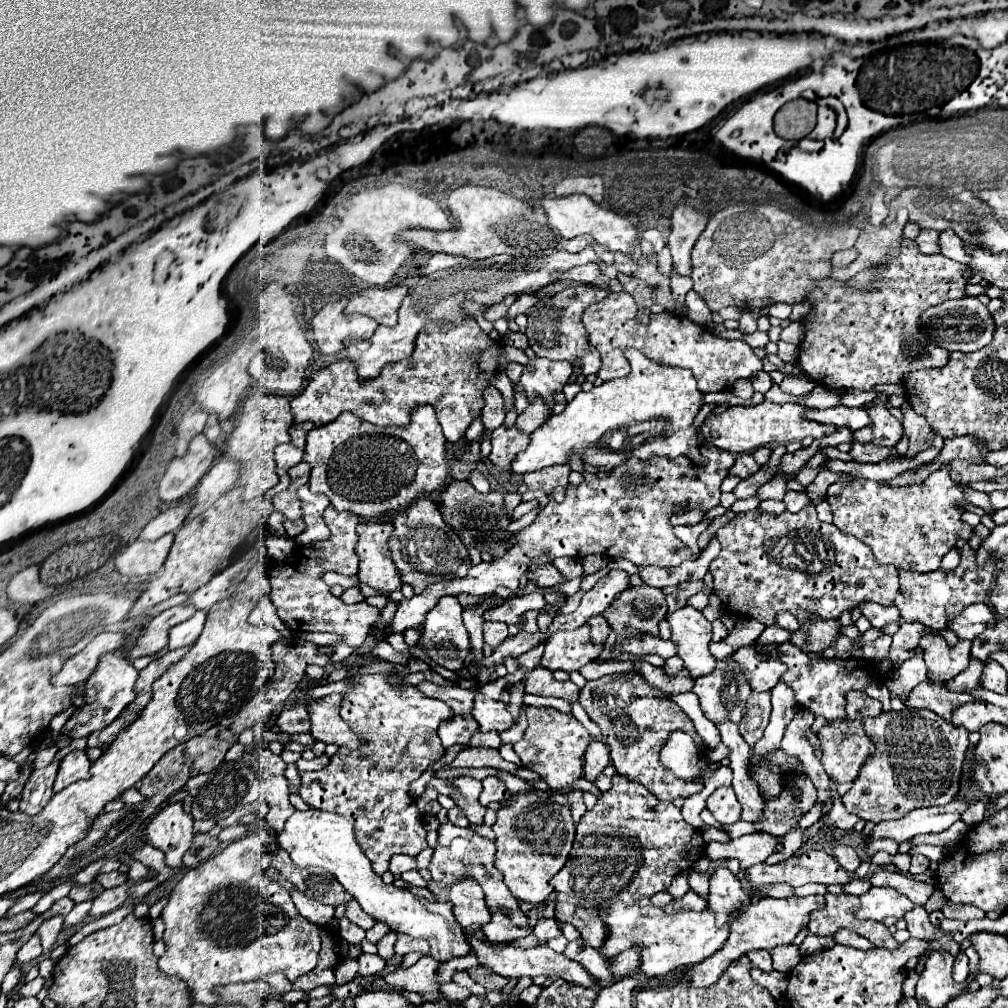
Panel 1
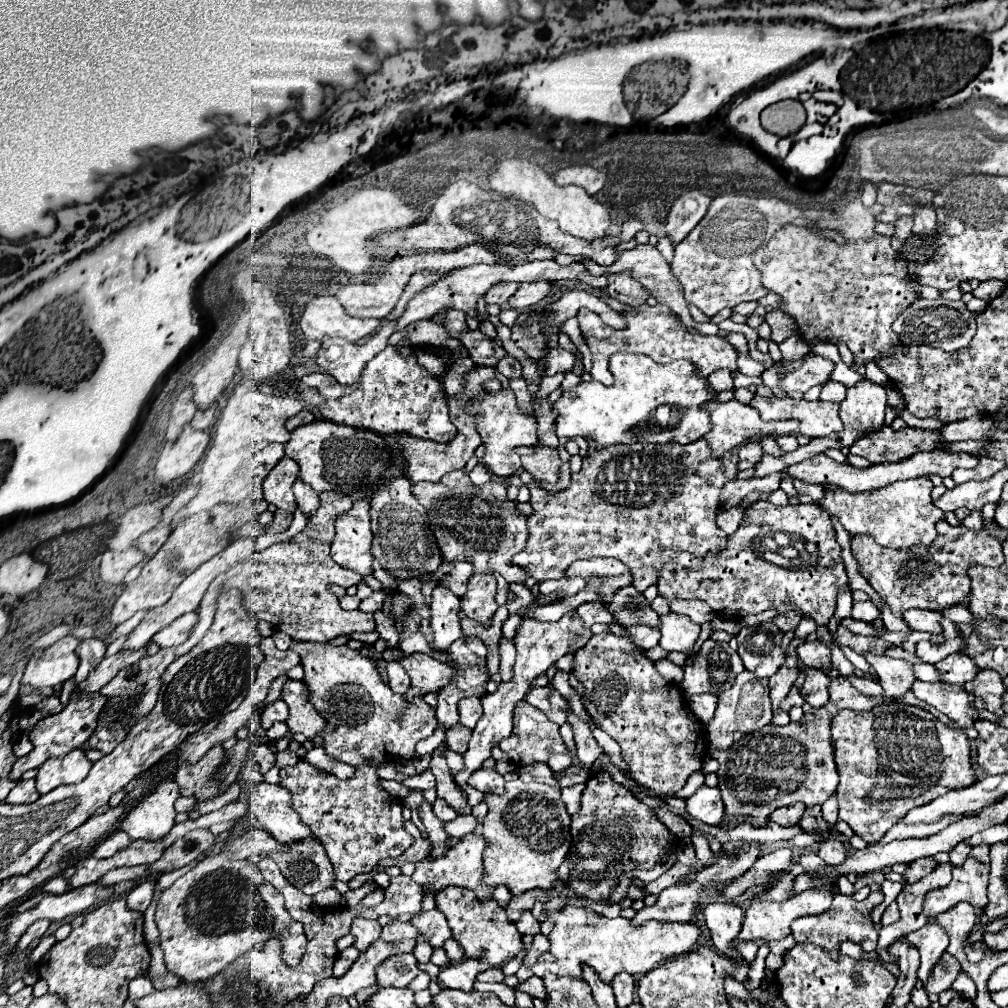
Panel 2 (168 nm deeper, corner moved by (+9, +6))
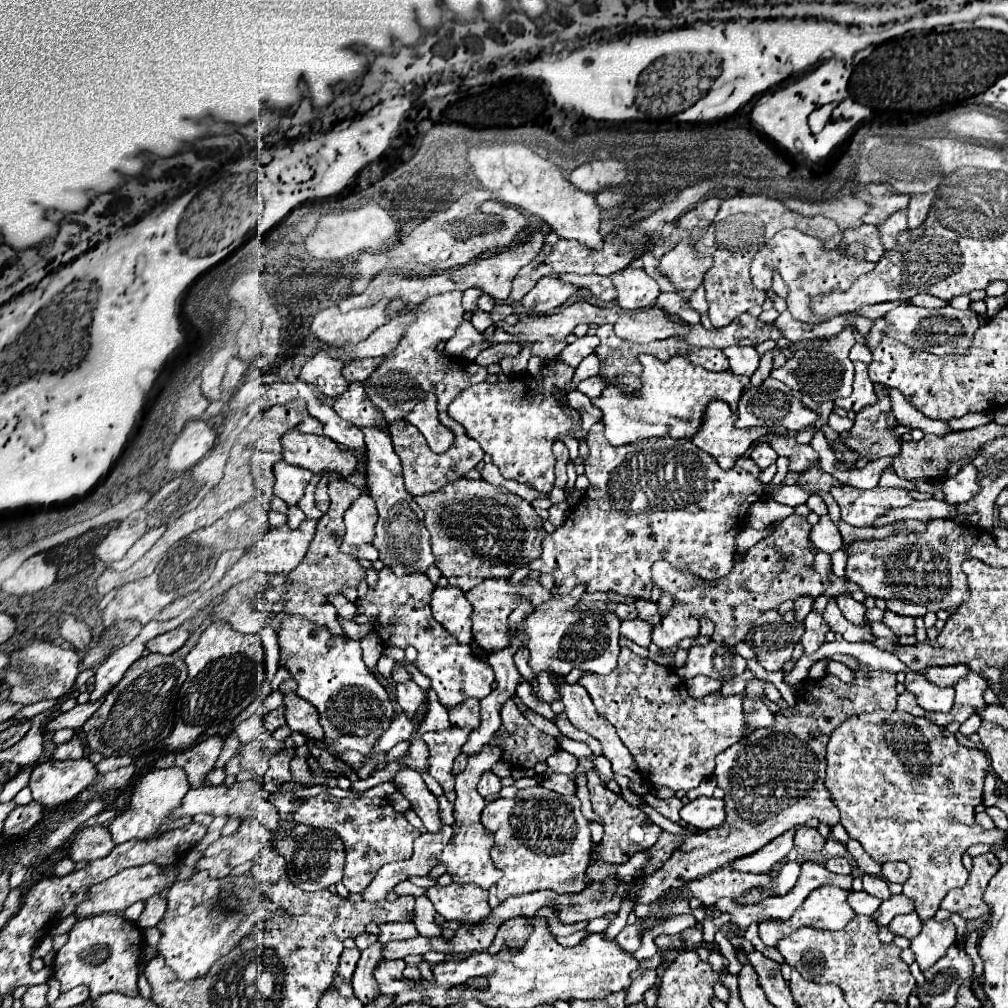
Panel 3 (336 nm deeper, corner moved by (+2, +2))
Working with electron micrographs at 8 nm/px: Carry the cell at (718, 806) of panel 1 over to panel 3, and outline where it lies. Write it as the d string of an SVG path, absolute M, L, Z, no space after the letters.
M699 796L687 802L679 814L687 824L697 826L701 830L709 830L709 828L717 828L719 824L723 824L725 808L723 808L723 800Z

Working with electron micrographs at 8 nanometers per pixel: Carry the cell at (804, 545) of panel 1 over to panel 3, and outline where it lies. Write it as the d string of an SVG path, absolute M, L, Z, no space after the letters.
M789 516L781 520L779 528L759 544L755 544L745 558L721 580L715 582L713 588L703 588L703 580L699 576L691 576L689 572L679 572L671 568L665 560L653 564L653 582L661 586L665 592L673 594L673 598L687 608L691 608L693 616L709 618L715 624L713 640L735 646L745 640L749 626L753 620L765 610L777 610L781 602L795 600L799 596L821 596L829 586L831 560L829 554L819 552L809 540L811 526L803 516Z

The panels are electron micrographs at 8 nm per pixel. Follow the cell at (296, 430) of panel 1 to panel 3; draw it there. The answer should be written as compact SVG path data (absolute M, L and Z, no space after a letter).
M307 416L307 420L303 420L297 428L307 434L323 434L323 424L319 424L319 420L315 420L313 416Z

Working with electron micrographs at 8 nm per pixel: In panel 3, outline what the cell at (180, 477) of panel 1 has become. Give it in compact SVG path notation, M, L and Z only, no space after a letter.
M189 420L169 450L167 468L181 474L193 468L215 444L217 432L203 420Z

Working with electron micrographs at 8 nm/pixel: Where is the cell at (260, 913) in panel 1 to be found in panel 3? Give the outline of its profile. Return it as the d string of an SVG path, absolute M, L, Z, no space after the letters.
M195 872L191 878L175 882L167 894L167 900L169 904L165 916L157 924L161 932L157 952L181 980L205 976L219 956L239 944L253 922L267 920L267 916L279 912L279 908L275 908L269 900L259 900L249 874L215 880L209 878L207 872Z

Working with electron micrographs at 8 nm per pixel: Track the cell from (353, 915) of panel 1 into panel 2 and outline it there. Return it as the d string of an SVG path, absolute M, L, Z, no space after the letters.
M356 916L354 922L352 922L352 928L350 928L350 934L356 936L356 942L354 946L358 950L364 950L368 948L374 940L380 938L380 924L378 920L366 920L362 916Z

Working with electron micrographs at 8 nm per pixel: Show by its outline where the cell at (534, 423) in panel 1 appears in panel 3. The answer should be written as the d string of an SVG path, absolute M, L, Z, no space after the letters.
M591 354L591 356L587 356L587 358L579 364L579 368L577 368L577 372L575 372L575 378L577 378L577 380L585 380L585 378L591 378L591 376L599 376L599 370L601 370L599 356L597 356L597 354Z

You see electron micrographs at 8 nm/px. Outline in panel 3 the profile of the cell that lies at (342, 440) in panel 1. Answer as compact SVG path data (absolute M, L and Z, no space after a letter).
M291 428L283 434L283 460L293 466L311 470L313 474L329 472L339 478L349 478L357 466L351 452L343 452L333 440L315 434L303 434Z

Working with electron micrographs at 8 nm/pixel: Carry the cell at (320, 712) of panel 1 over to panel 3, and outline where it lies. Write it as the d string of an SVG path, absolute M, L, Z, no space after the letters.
M287 678L279 690L283 692L283 706L285 706L285 720L287 726L295 732L307 734L311 740L321 740L323 738L323 728L319 724L319 714L313 704L307 700L299 700L295 692L295 680Z

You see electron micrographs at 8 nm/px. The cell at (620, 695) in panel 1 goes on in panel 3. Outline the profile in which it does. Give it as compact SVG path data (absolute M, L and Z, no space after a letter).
M621 648L619 664L609 676L585 674L579 684L589 692L597 714L615 726L621 742L629 748L633 760L637 762L641 776L653 786L669 786L673 790L697 788L703 778L713 774L715 756L745 736L747 724L743 716L743 696L723 696L721 692L711 692L703 698L693 698L673 668L661 666L653 660L643 660L629 648Z

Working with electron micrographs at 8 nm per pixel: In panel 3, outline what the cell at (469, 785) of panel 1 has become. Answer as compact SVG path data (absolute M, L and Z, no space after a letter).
M447 728L443 732L425 732L423 740L427 742L429 750L431 750L431 776L439 782L439 786L443 788L443 794L447 796L447 800L455 800L455 790L453 790L453 774L451 774L451 766L453 760L459 756L461 746L467 742L471 730L469 728Z

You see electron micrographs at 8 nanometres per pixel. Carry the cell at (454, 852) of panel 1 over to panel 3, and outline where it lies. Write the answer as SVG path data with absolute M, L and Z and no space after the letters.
M403 768L391 778L391 782L411 802L411 810L415 810L415 814L423 820L423 826L429 832L437 832L443 826L439 820L437 798L427 790L423 778L417 776L415 770Z

